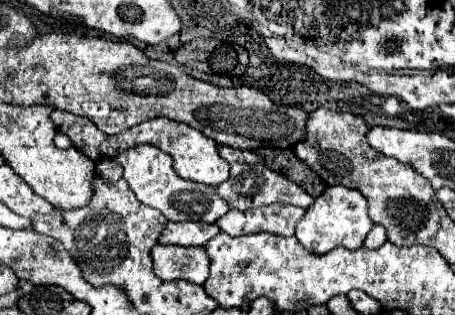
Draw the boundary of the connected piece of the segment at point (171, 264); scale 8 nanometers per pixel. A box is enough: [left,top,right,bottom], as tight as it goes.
[153,246,209,284]

